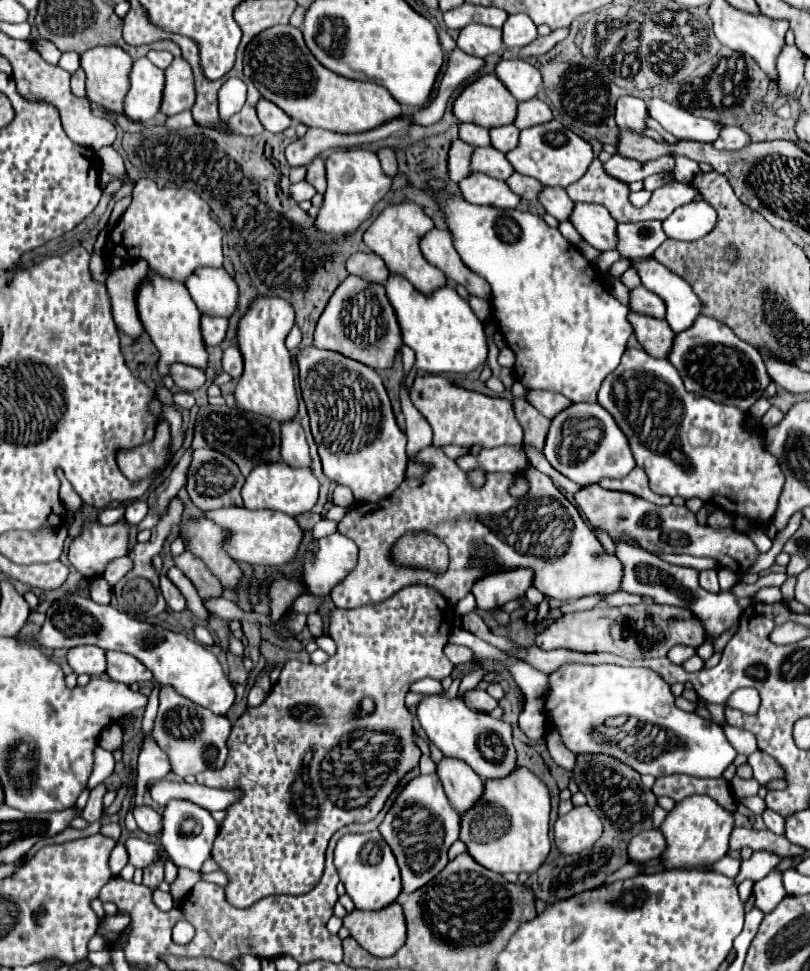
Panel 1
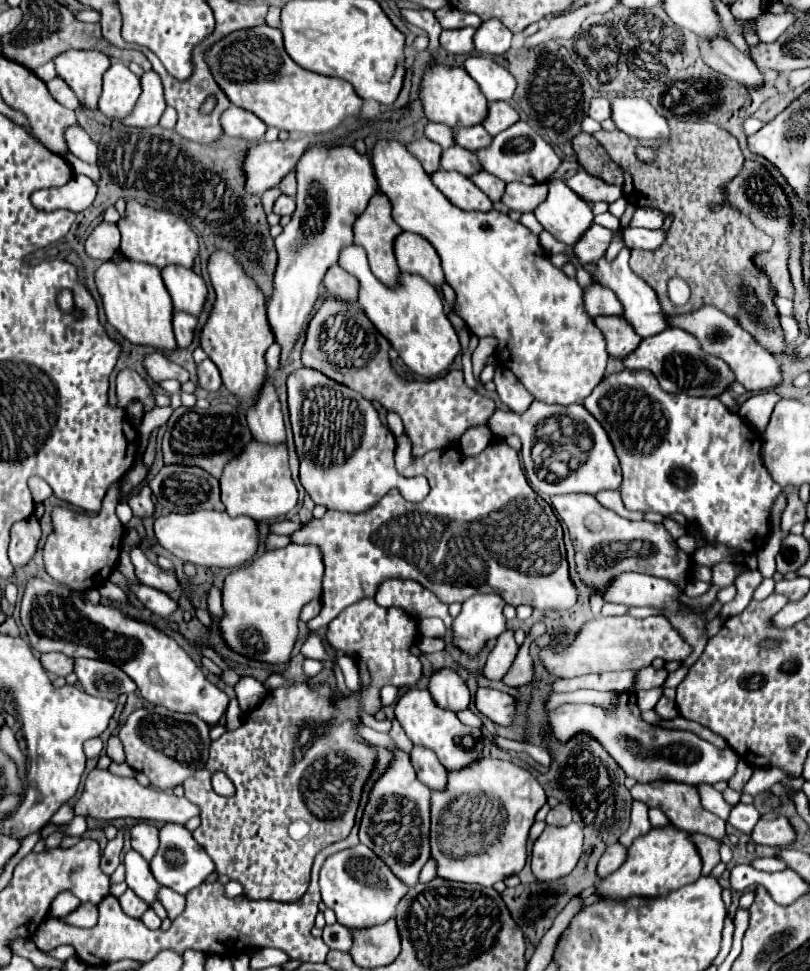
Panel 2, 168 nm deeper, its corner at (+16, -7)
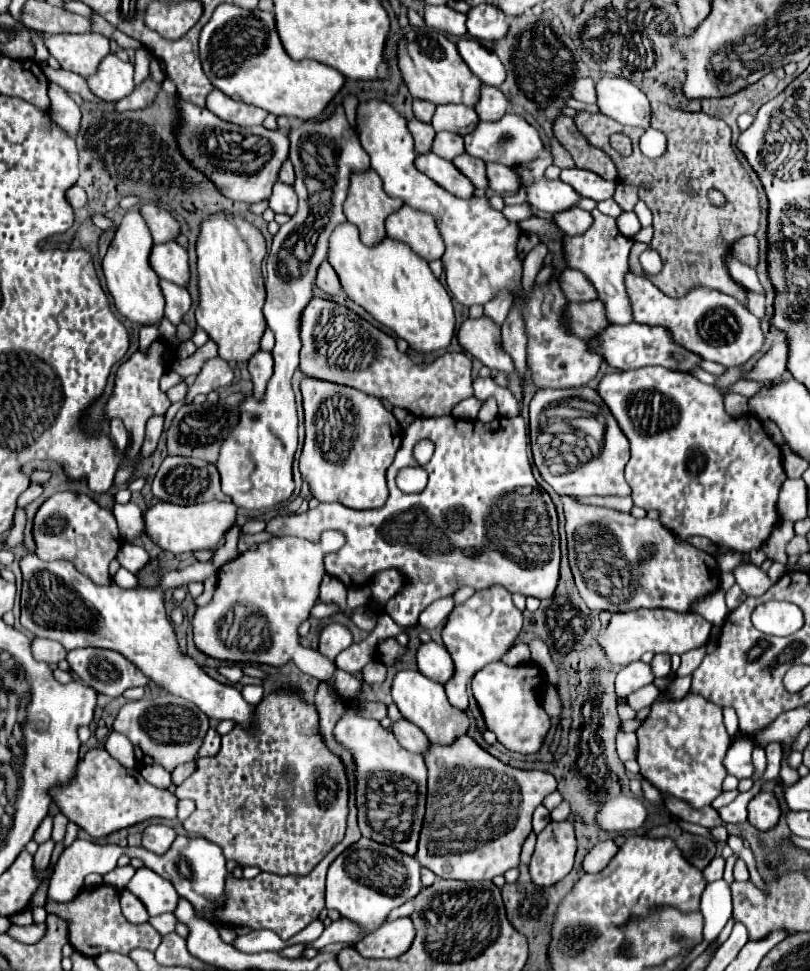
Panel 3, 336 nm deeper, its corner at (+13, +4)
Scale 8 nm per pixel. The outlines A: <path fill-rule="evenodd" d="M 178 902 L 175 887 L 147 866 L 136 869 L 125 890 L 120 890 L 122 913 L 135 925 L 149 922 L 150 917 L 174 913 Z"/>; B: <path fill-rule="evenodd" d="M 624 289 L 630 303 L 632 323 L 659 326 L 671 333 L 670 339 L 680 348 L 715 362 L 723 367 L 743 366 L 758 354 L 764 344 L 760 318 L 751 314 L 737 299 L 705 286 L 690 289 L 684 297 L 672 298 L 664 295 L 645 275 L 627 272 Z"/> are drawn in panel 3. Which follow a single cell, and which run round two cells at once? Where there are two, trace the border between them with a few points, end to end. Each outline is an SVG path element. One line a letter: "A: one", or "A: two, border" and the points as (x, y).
A: two, border (125, 890), (131, 892), (138, 899), (150, 916)
B: one

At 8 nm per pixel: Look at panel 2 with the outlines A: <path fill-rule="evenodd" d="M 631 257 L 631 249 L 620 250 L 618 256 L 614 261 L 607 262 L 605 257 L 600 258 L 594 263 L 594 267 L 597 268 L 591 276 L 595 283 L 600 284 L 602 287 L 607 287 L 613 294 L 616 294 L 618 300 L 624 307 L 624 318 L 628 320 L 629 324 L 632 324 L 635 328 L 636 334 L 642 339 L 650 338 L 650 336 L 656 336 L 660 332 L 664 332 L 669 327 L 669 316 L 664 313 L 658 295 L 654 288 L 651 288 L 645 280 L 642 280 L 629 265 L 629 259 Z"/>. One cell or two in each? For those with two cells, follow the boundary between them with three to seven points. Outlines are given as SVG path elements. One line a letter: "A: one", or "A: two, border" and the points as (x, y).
A: one

